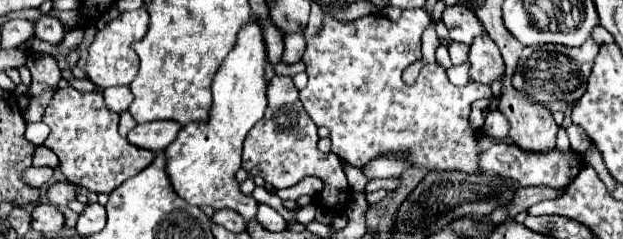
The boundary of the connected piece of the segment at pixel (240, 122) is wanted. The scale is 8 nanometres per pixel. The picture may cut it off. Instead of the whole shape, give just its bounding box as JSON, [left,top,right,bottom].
[164,16,268,220]

